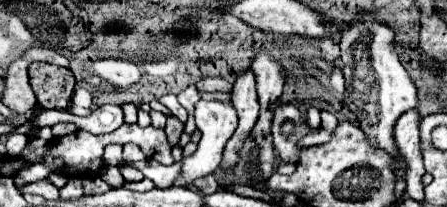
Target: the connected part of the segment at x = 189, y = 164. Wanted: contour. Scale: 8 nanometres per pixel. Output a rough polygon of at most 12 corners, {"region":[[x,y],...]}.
{"region":[[231,101],[195,105],[197,151],[183,159],[175,185],[213,173],[237,127]]}

